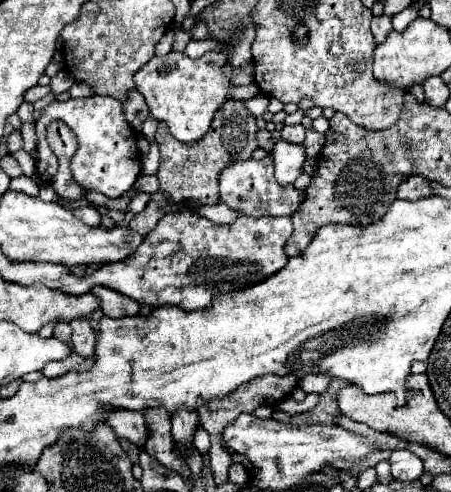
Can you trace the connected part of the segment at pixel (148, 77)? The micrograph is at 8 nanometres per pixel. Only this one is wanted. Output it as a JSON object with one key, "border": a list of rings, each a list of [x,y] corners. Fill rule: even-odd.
{"border":[[[169,52],[167,56],[151,58],[137,74],[135,84],[137,90],[145,96],[151,116],[169,126],[169,132],[185,142],[193,144],[201,140],[215,116],[215,112],[231,98],[231,100],[251,100],[259,94],[257,84],[249,86],[231,86],[233,66],[229,64],[223,52],[209,52],[201,58],[189,58],[181,52]]]}

